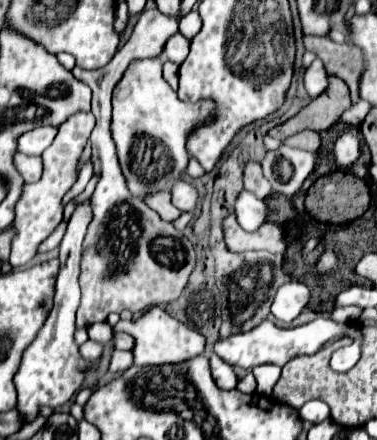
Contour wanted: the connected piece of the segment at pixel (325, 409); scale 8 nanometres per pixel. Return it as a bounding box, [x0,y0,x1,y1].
[299,400,329,424]

